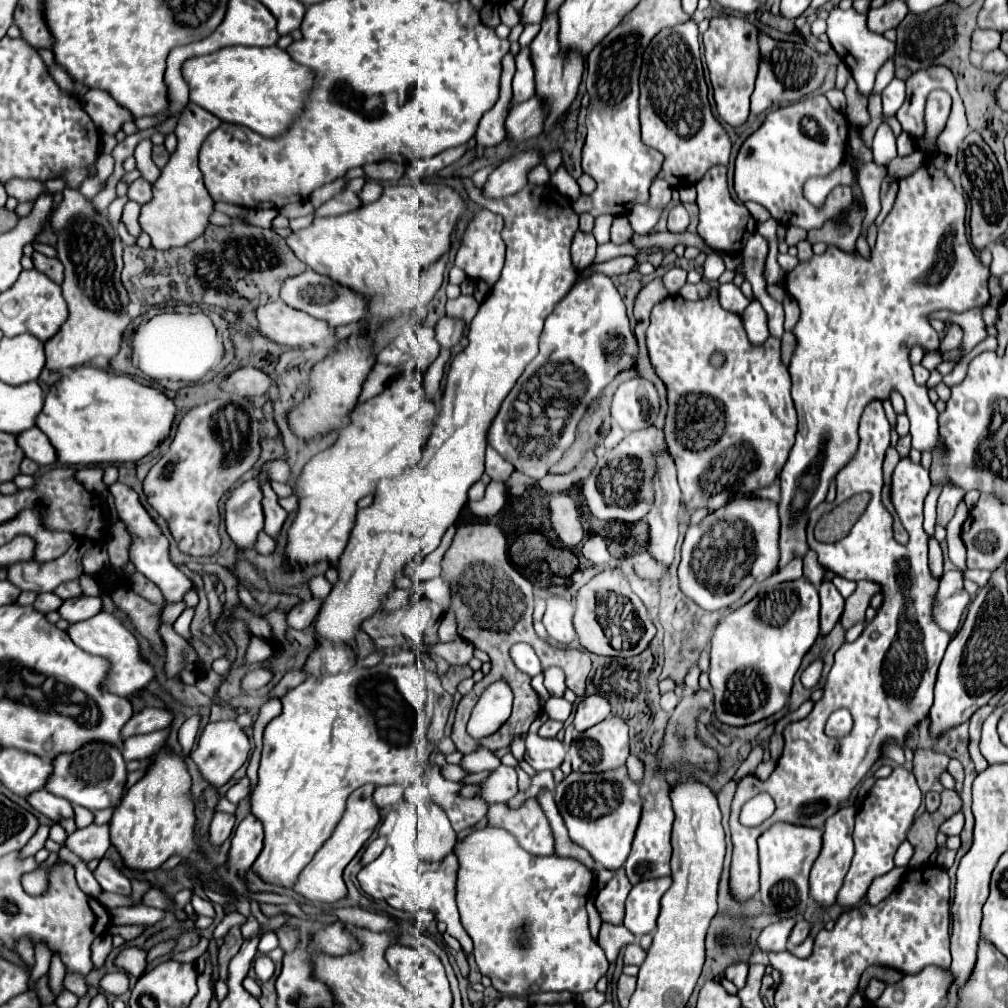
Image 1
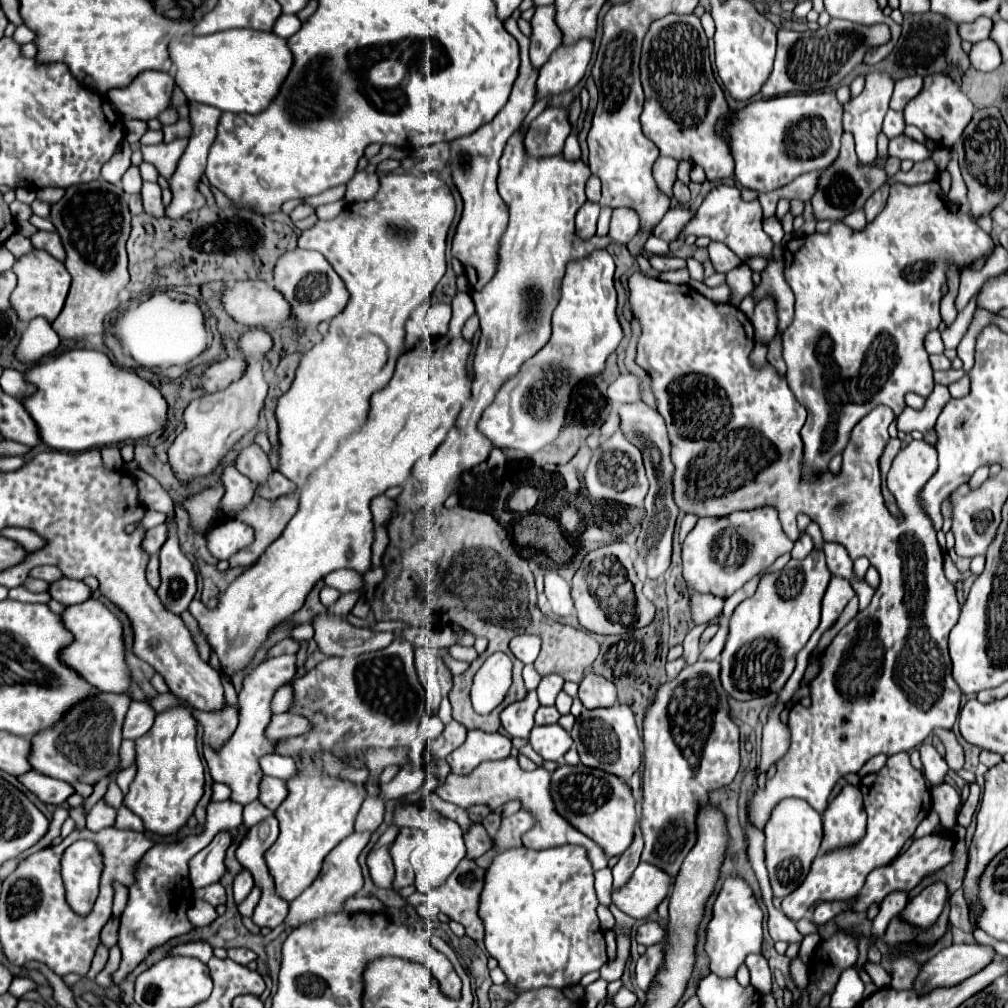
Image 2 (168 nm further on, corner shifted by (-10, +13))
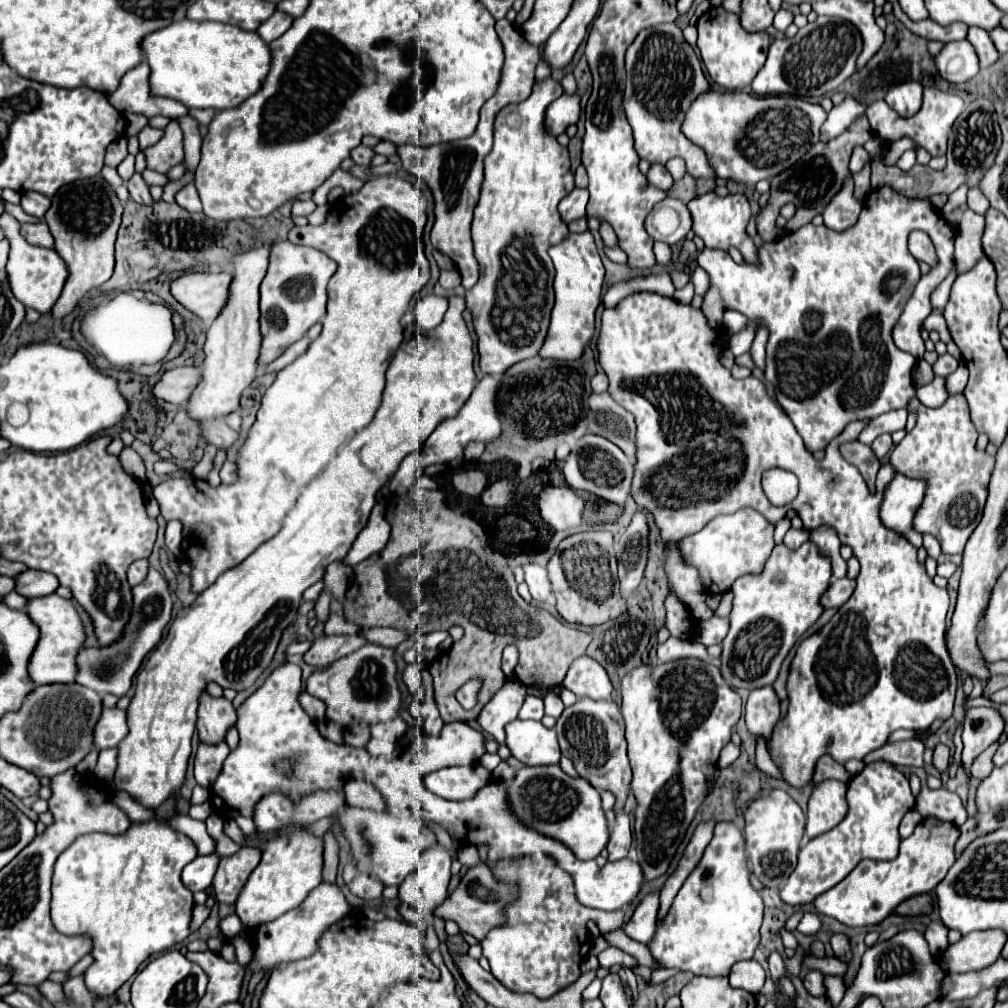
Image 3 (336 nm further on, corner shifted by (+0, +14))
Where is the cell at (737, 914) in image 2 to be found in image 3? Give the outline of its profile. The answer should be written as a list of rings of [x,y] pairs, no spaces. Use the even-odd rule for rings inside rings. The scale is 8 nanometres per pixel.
[[[718,822],[714,836],[706,846],[702,860],[678,890],[674,904],[662,924],[658,926],[652,942],[648,944],[652,956],[666,968],[688,970],[696,976],[728,976],[734,962],[750,960],[760,942],[762,924],[762,898],[750,884],[748,860],[744,858],[744,836],[734,822]]]

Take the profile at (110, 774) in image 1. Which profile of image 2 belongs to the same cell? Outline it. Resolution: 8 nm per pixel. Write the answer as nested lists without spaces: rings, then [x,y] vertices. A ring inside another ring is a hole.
[[[98,693],[90,701],[74,707],[60,727],[54,731],[44,731],[32,737],[32,755],[30,763],[42,775],[66,781],[66,783],[88,783],[96,785],[98,781],[118,773],[120,769],[120,745],[122,745],[122,725],[128,711],[130,697],[116,693]]]

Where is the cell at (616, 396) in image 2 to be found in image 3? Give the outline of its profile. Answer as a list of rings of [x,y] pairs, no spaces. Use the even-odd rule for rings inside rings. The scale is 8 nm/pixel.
[[[598,368],[598,372],[592,376],[592,390],[594,392],[606,392],[608,390],[608,378],[606,378],[602,368]]]

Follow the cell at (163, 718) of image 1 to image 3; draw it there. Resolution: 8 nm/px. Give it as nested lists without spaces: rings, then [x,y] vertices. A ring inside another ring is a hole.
[[[106,708],[94,726],[94,746],[98,750],[116,748],[118,742],[126,736],[126,730],[126,712],[118,708]]]

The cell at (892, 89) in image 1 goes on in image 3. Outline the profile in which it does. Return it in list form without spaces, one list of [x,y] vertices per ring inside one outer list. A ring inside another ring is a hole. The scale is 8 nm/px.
[[[904,82],[894,86],[894,90],[888,90],[884,100],[900,116],[908,118],[908,116],[914,116],[922,106],[922,90],[924,86],[920,82]]]

